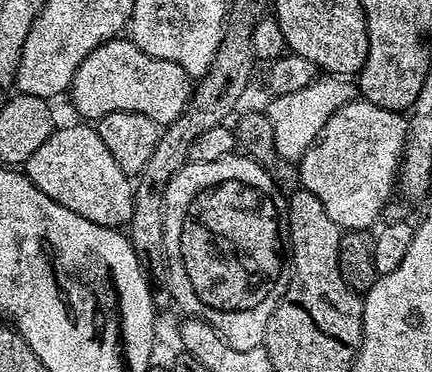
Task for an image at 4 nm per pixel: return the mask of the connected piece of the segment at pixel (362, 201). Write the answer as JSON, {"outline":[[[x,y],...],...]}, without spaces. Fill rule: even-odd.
{"outline":[[[354,98],[346,106],[342,106],[322,126],[318,138],[306,150],[306,154],[298,161],[300,180],[303,191],[314,194],[326,214],[334,218],[341,230],[368,230],[371,224],[384,212],[392,190],[397,187],[397,175],[400,171],[401,156],[404,143],[407,142],[408,120],[399,112],[382,110],[382,106],[374,106],[374,102],[363,98]]]}

